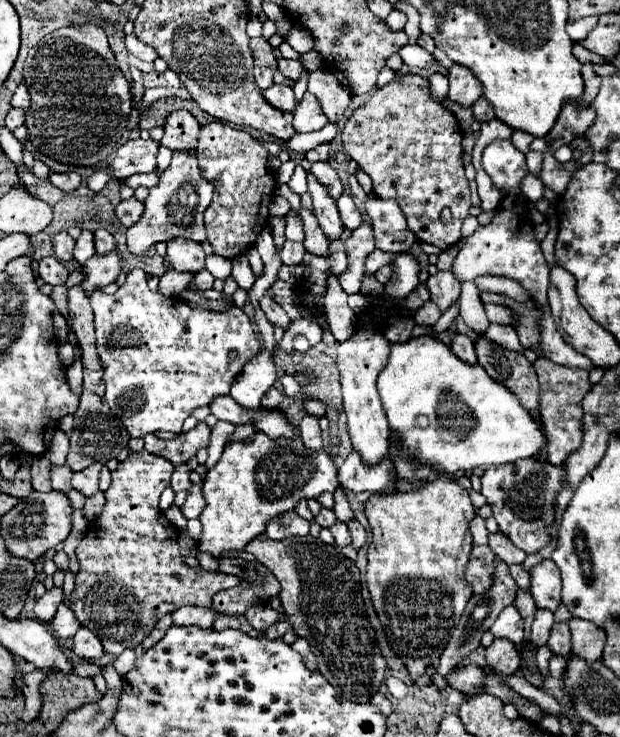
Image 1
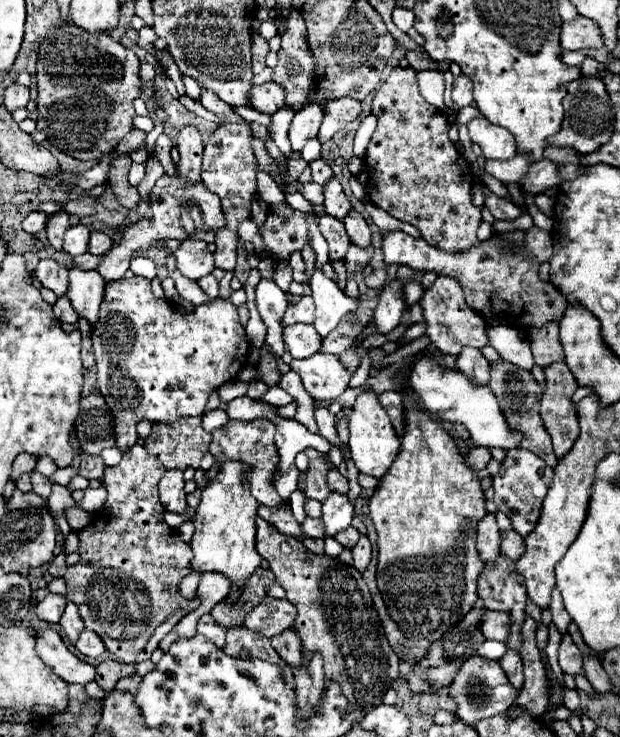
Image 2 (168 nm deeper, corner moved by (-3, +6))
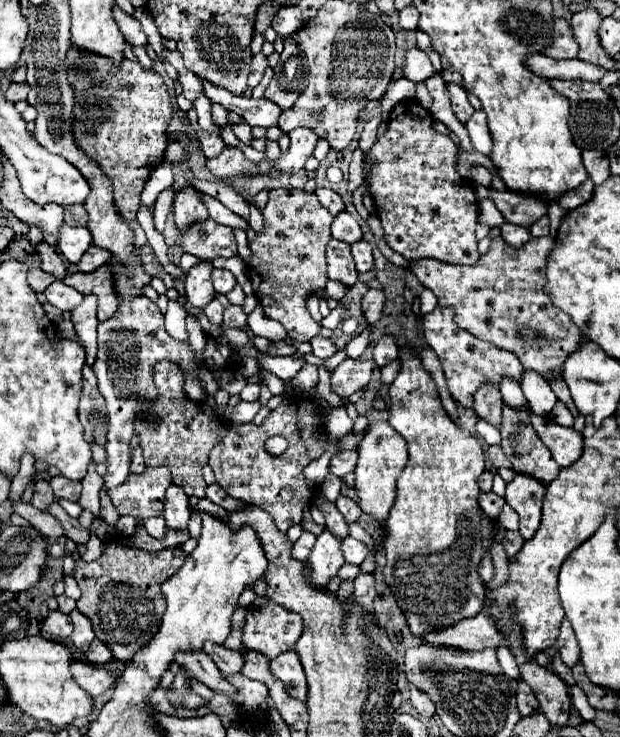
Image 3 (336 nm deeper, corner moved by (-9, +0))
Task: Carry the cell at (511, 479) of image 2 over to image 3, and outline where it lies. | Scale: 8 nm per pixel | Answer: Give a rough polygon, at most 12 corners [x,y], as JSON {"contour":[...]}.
{"contour":[[525,475],[507,485],[505,501],[531,539],[541,523],[545,485]]}

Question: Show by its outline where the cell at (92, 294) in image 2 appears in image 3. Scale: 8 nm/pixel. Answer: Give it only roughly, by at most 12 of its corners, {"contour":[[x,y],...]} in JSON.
{"contour":[[83,297],[71,311],[85,363],[97,355],[97,299]]}

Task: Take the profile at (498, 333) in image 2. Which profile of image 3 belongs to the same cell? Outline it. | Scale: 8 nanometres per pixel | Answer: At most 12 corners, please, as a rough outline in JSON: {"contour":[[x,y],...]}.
{"contour":[[525,373],[521,389],[535,415],[549,415],[557,403],[547,381]]}

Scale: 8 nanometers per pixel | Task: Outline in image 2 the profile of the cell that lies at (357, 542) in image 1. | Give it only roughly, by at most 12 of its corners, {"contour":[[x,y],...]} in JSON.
{"contour":[[361,535],[353,551],[353,565],[363,573],[371,561],[371,543]]}

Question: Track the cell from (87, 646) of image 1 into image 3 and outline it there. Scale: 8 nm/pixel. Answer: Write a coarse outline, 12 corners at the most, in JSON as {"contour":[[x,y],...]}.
{"contour":[[99,639],[89,645],[85,657],[93,665],[107,665],[111,649]]}

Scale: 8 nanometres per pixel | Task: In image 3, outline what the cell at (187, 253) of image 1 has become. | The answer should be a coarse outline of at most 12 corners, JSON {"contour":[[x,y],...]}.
{"contour":[[211,263],[187,273],[185,295],[197,309],[215,299]]}

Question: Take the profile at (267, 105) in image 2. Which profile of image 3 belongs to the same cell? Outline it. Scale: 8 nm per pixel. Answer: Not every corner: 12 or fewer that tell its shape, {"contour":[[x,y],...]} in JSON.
{"contour":[[209,81],[203,93],[241,115],[251,127],[275,127],[281,109],[273,101],[231,95]]}

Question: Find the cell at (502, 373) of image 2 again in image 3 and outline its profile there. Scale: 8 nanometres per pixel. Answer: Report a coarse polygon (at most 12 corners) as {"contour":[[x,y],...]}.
{"contour":[[503,407],[501,449],[515,473],[549,485],[559,465],[529,425]]}

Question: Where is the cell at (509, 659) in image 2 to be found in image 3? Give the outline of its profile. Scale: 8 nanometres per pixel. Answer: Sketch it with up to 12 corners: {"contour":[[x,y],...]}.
{"contour":[[519,679],[517,705],[521,717],[539,707],[533,691]]}

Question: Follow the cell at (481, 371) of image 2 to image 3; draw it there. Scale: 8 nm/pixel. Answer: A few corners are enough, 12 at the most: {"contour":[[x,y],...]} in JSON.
{"contour":[[481,385],[475,397],[477,417],[501,427],[499,389]]}

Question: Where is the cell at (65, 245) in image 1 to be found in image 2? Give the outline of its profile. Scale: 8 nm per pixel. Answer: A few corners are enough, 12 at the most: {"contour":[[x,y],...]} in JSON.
{"contour":[[67,213],[47,219],[47,239],[53,249],[63,247],[69,229]]}

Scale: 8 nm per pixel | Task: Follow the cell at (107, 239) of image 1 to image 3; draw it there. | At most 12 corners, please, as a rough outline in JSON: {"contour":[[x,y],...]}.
{"contour":[[91,245],[77,263],[81,273],[93,273],[109,253]]}

